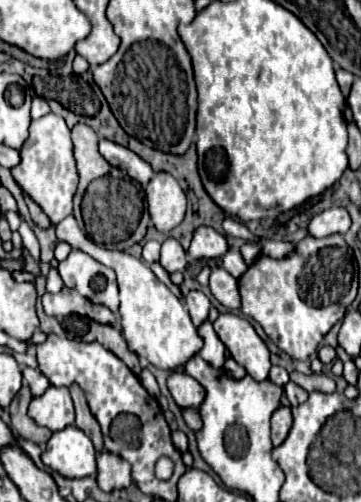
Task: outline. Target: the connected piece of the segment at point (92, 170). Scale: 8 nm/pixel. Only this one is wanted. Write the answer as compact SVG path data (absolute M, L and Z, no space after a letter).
M78 123L76 127L72 127L72 141L74 141L74 157L78 165L78 175L80 175L78 189L82 193L92 179L108 175L110 165L100 155L98 137L88 125Z

